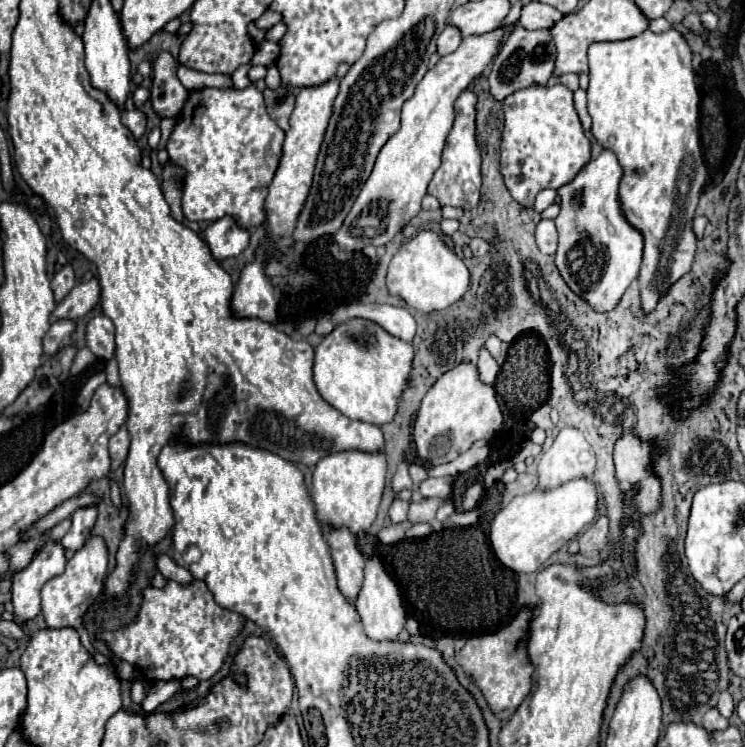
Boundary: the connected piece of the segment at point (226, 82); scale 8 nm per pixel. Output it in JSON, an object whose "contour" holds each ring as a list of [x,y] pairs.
{"contour":[[[183,65],[179,67],[177,77],[189,91],[200,89],[201,87],[229,88],[232,86],[232,80],[229,75],[201,73],[193,69],[187,69]]]}

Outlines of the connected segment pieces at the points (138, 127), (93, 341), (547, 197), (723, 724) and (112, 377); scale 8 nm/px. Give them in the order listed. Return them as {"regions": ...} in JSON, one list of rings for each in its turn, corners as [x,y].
{"regions":[[[[123,111],[121,113],[123,125],[133,133],[135,139],[139,139],[145,133],[145,115],[141,111]]],[[[95,315],[89,319],[85,329],[85,343],[91,353],[99,359],[111,359],[115,353],[115,333],[113,323],[105,315]]],[[[545,189],[545,191],[541,191],[539,195],[537,195],[537,199],[535,199],[535,211],[537,213],[543,213],[549,205],[553,205],[555,203],[555,197],[557,197],[557,191],[553,191],[553,189]]],[[[713,707],[713,709],[709,709],[707,713],[705,713],[705,717],[703,717],[703,727],[707,729],[707,731],[717,731],[717,729],[727,729],[729,727],[729,721]]],[[[115,355],[108,362],[108,365],[106,367],[106,375],[107,375],[106,382],[108,384],[115,387],[121,386],[121,382],[120,382],[119,374],[118,374],[118,365],[117,365],[117,360],[116,360]]]]}

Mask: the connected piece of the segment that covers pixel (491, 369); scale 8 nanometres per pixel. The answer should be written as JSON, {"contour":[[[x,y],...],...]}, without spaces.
{"contour":[[[487,349],[481,351],[479,363],[477,363],[477,371],[479,371],[481,383],[485,383],[485,385],[493,385],[495,383],[495,377],[499,373],[499,365],[495,363],[495,359],[489,355]]]}

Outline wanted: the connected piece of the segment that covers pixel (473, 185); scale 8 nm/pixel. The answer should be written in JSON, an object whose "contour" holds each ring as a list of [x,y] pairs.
{"contour":[[[469,89],[457,97],[455,123],[445,141],[445,151],[441,155],[443,161],[427,187],[427,193],[437,197],[441,205],[459,207],[463,211],[469,211],[479,203],[479,189],[481,189],[481,151],[475,139],[475,103],[477,95]]]}

